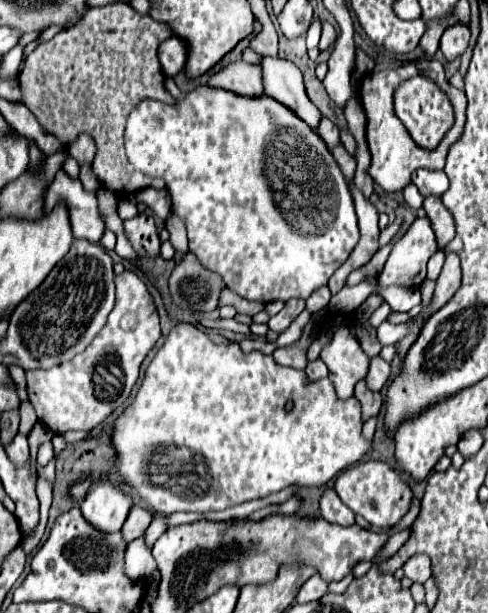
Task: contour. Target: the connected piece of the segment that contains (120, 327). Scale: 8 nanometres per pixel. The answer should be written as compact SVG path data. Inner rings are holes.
M126 269L122 275L116 275L116 305L88 349L52 369L26 371L28 397L36 409L38 421L46 423L54 433L64 433L70 429L90 431L102 423L106 415L128 399L138 379L140 365L158 337L160 319L154 299L142 277Z

